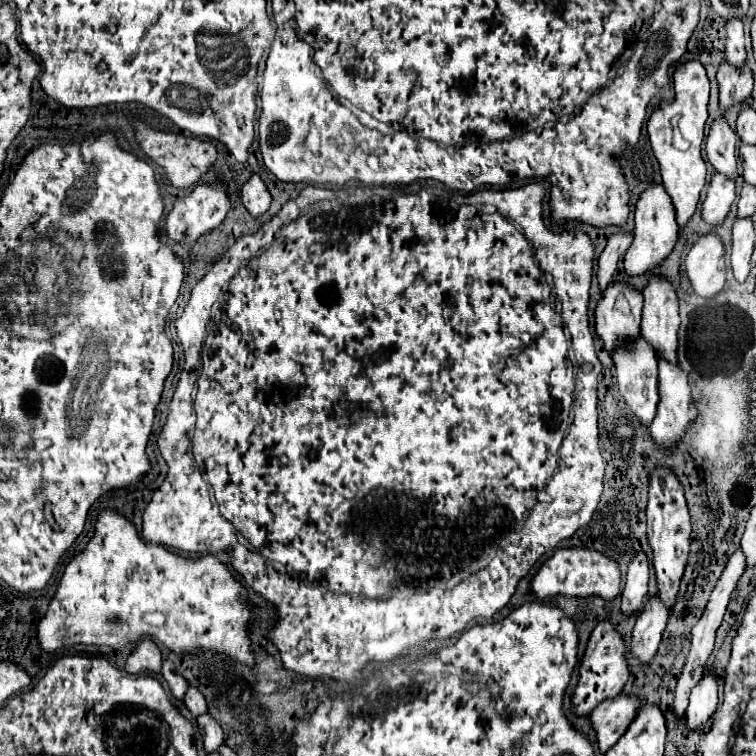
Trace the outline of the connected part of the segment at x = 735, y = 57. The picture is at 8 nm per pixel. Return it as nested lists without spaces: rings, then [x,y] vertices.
[[[736,17],[726,21],[726,59],[732,61],[732,65],[742,65],[746,61],[744,29],[742,21]]]

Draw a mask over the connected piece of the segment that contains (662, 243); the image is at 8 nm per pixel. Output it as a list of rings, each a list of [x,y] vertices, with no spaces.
[[[652,185],[644,189],[636,201],[636,213],[634,213],[634,241],[626,251],[624,267],[630,275],[636,273],[648,273],[656,269],[662,259],[668,257],[668,253],[674,249],[674,243],[678,239],[678,223],[674,217],[674,205],[670,195],[666,193],[664,185]]]

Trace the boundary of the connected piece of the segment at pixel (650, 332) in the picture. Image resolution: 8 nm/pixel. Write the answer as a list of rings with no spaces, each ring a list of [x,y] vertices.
[[[650,273],[648,285],[642,293],[644,307],[640,331],[656,353],[664,353],[664,357],[676,361],[676,333],[680,327],[676,289],[666,277]]]

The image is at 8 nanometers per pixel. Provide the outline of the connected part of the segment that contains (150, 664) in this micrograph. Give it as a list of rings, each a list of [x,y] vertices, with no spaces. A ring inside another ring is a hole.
[[[148,637],[138,641],[126,659],[128,673],[144,673],[144,671],[160,673],[160,665],[162,665],[162,653],[158,645]]]

